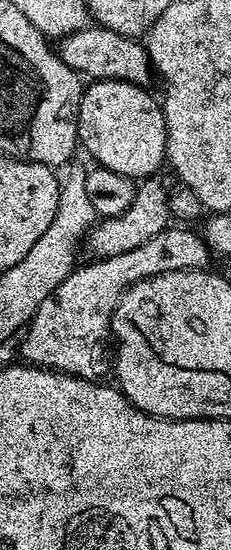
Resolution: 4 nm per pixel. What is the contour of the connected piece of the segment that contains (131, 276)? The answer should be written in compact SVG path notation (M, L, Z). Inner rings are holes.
M169 228L146 244L118 256L88 260L69 272L66 280L38 304L38 312L23 331L20 354L25 363L58 370L91 382L103 379L104 349L109 349L112 317L120 297L144 278L179 270L202 270L209 265L208 243L192 228Z

